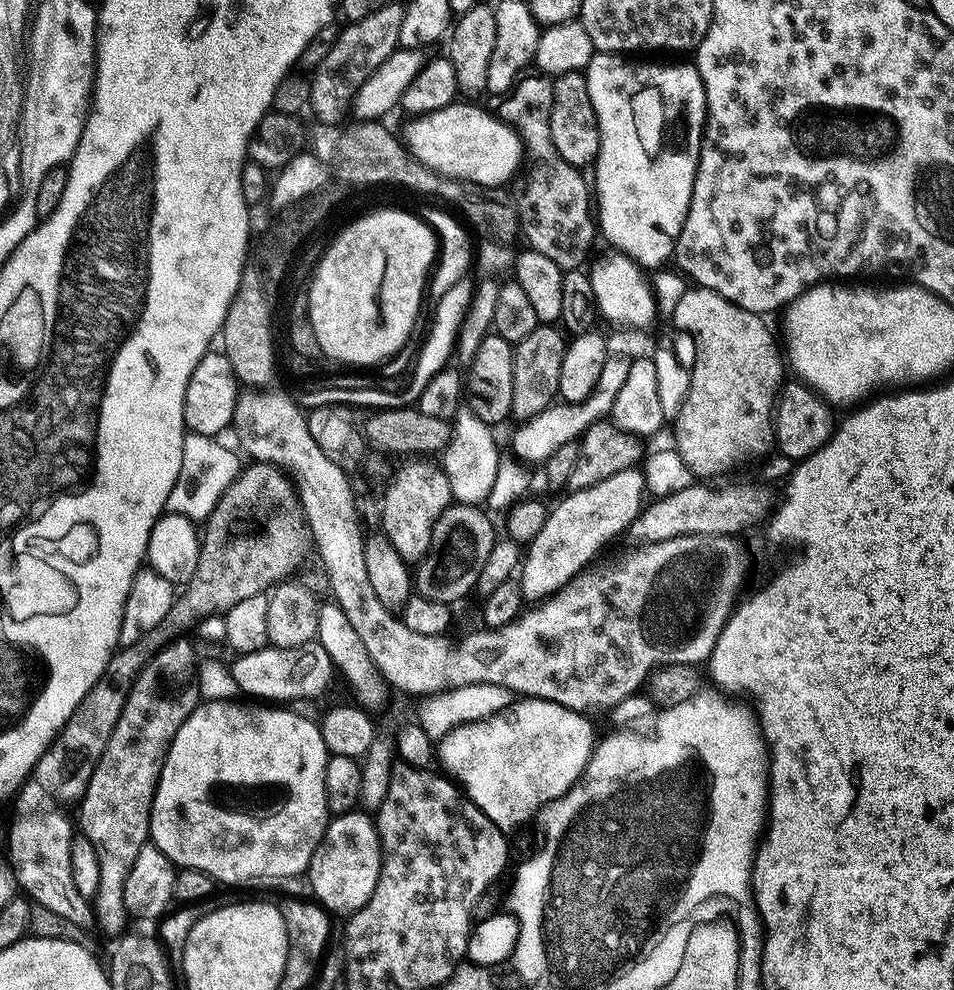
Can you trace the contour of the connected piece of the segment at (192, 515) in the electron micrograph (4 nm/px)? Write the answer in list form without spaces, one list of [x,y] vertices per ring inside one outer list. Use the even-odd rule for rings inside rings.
[[[188,432],[182,446],[182,470],[178,470],[178,478],[174,482],[174,490],[170,490],[170,498],[166,498],[166,509],[174,515],[184,515],[193,522],[203,522],[214,510],[218,498],[234,483],[242,471],[242,463],[221,441],[214,436],[203,436],[197,432]]]

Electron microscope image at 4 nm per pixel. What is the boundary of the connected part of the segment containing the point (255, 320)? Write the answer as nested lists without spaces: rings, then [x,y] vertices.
[[[245,265],[240,276],[239,288],[231,300],[221,328],[220,343],[222,351],[230,358],[231,368],[237,381],[248,388],[266,388],[274,378],[276,358],[270,330],[270,310],[260,282],[259,269]]]

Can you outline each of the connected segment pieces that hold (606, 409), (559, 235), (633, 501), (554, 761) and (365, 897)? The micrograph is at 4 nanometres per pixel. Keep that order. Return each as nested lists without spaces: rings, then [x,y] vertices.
[[[609,354],[606,358],[606,366],[602,370],[602,378],[598,378],[598,386],[594,386],[590,398],[586,398],[581,404],[554,402],[546,410],[542,410],[542,414],[534,414],[534,418],[517,423],[516,433],[512,436],[513,454],[528,464],[539,465],[548,460],[560,446],[579,441],[592,424],[603,421],[611,413],[614,398],[618,390],[622,390],[622,382],[626,382],[626,374],[632,362],[631,355]]]
[[[544,74],[535,75],[525,75],[517,80],[510,91],[499,97],[500,105],[494,112],[505,124],[516,129],[530,161],[524,193],[518,196],[522,234],[528,238],[527,247],[538,254],[546,254],[546,258],[559,268],[578,268],[585,263],[583,260],[592,248],[592,239],[598,236],[594,196],[589,181],[588,184],[584,181],[585,173],[566,162],[566,158],[558,154],[558,146],[554,146],[554,134],[550,130],[550,110],[554,102],[552,80]]]
[[[636,466],[619,470],[618,474],[610,475],[605,481],[588,489],[569,491],[567,495],[565,500],[557,502],[556,508],[554,504],[546,518],[546,526],[542,526],[538,538],[534,538],[523,553],[518,579],[525,601],[543,602],[555,596],[581,575],[584,567],[615,536],[623,537],[627,533],[646,504],[644,473]]]
[[[531,698],[519,699],[513,706],[506,708],[497,716],[491,716],[486,720],[479,720],[477,723],[463,724],[448,732],[444,737],[438,741],[438,764],[440,764],[445,773],[457,785],[462,786],[462,791],[469,800],[474,802],[474,806],[478,806],[482,810],[482,814],[486,814],[486,818],[490,818],[490,822],[494,822],[500,828],[511,830],[511,828],[520,828],[532,815],[539,813],[541,810],[553,804],[555,800],[559,800],[561,796],[568,793],[583,776],[586,766],[592,757],[592,749],[598,743],[598,735],[592,729],[592,724],[588,721],[589,717],[582,712],[575,712],[566,706],[562,706],[558,702],[550,702],[549,700],[533,700]]]
[[[362,810],[333,817],[315,850],[306,873],[315,899],[331,914],[346,918],[366,905],[373,896],[383,864],[380,834],[373,817]]]

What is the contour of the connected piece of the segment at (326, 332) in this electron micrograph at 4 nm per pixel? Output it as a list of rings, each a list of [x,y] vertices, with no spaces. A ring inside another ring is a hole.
[[[384,208],[381,212],[372,210],[368,214],[368,220],[360,216],[356,228],[347,228],[344,236],[339,236],[331,252],[322,252],[320,277],[310,280],[306,289],[308,317],[314,326],[314,335],[318,337],[318,346],[329,361],[379,365],[395,356],[408,341],[408,335],[421,315],[420,299],[425,299],[426,281],[438,256],[437,235],[419,215],[411,216],[396,208]]]

